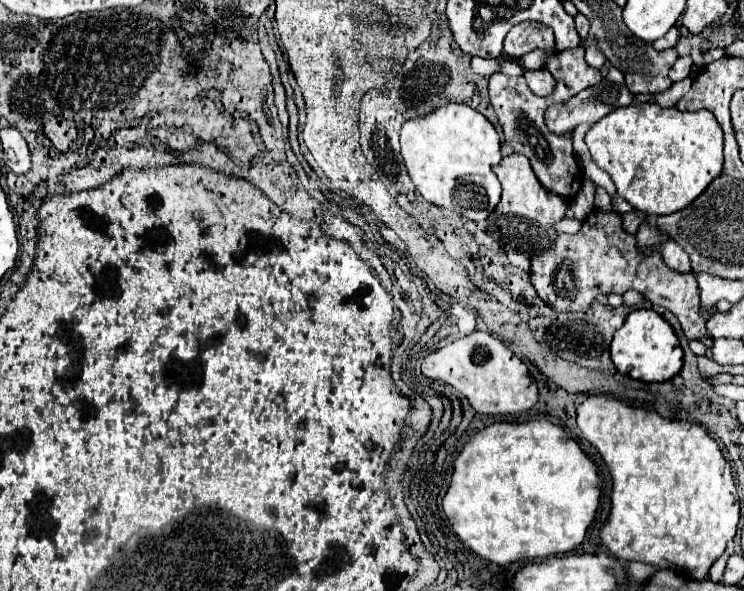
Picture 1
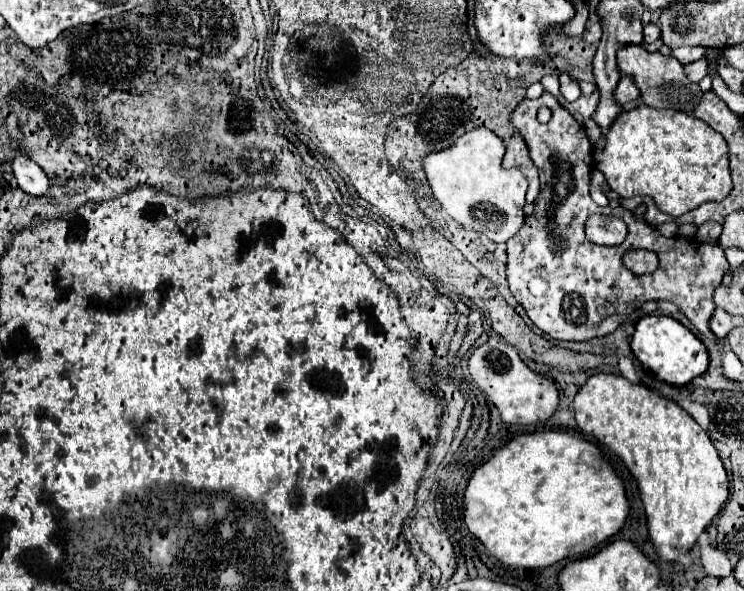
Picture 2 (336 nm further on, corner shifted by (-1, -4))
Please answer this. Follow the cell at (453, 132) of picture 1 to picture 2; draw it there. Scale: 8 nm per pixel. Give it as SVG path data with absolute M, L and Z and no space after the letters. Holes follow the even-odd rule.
M475 129L469 131L467 135L459 137L457 143L445 151L437 151L427 155L425 159L425 173L427 173L427 181L433 189L435 199L443 205L443 209L461 225L483 233L485 237L489 237L493 243L507 243L525 223L525 213L523 213L523 205L525 205L525 191L527 191L527 179L523 177L523 173L519 169L503 169L501 161L503 161L503 153L505 153L505 145L503 141L489 129Z

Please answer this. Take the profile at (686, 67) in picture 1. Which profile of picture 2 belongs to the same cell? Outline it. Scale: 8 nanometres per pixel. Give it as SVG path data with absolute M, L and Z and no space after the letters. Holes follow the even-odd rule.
M699 59L699 61L693 61L693 63L685 65L685 71L687 71L687 77L693 83L699 83L707 75L707 59Z

